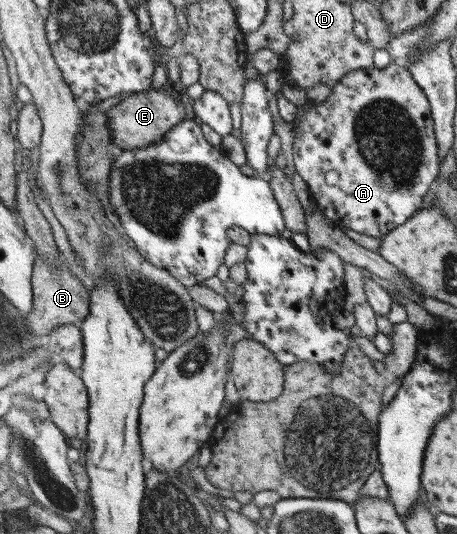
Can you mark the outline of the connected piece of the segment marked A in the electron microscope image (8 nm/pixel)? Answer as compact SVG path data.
M391 62L386 68L371 66L350 71L345 77L341 78L332 87L332 92L327 99L314 104L306 104L306 114L298 123L297 135L294 143L294 164L296 172L308 186L308 193L312 204L319 211L323 212L333 223L341 229L350 229L366 236L380 239L393 232L397 227L407 223L417 213L423 211L421 203L423 197L432 191L440 175L440 146L436 138L434 127L434 117L432 114L432 105L428 95L421 89L417 80L413 77L411 70L407 66L402 66Z

